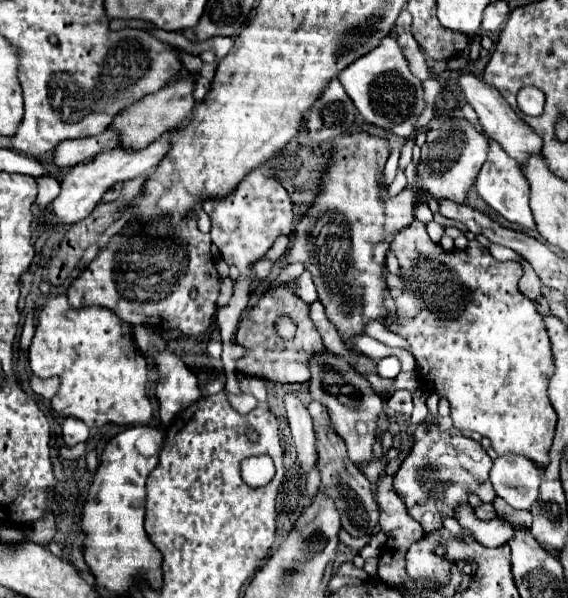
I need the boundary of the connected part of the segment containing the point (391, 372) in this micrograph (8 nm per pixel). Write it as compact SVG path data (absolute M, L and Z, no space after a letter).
M387 356L377 362L377 372L381 378L395 378L401 372L401 362L397 356Z

